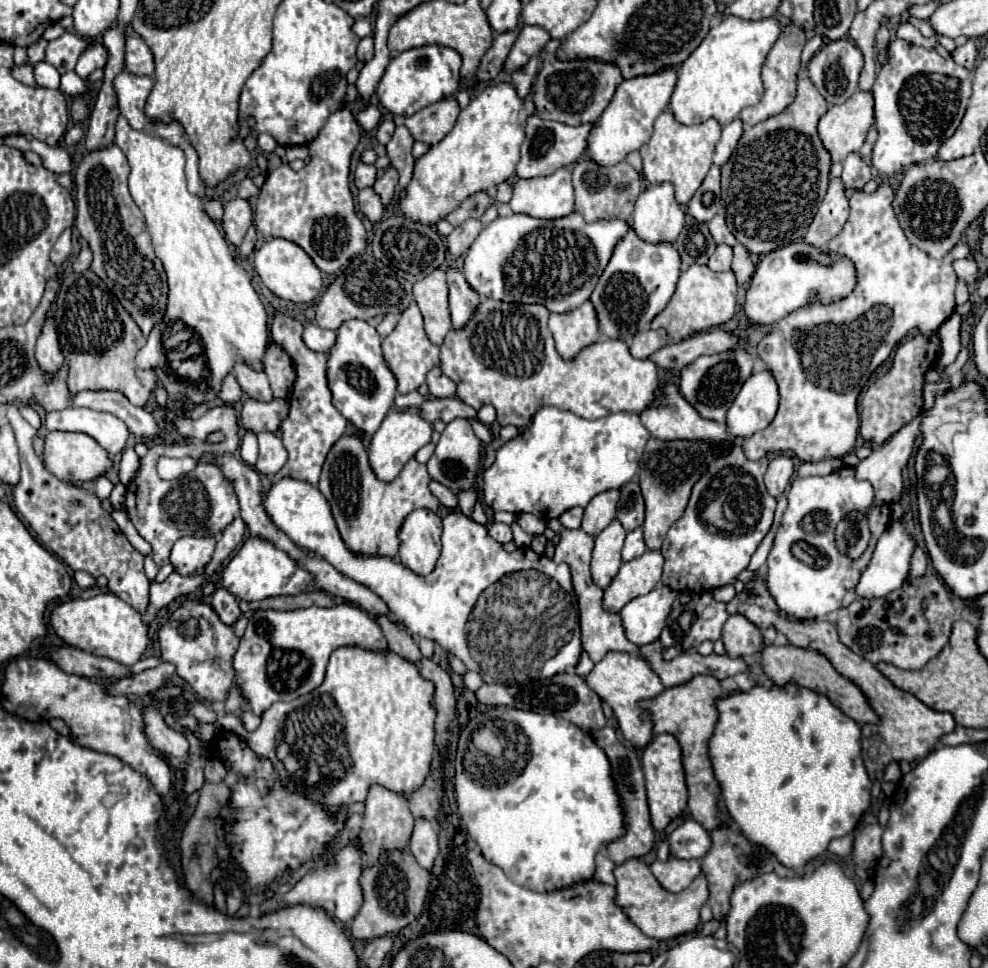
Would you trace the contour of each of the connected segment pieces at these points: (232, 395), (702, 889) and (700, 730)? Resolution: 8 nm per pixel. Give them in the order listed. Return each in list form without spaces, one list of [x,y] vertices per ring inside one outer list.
[[[228,375],[222,381],[220,393],[218,393],[218,401],[222,401],[222,403],[236,403],[236,401],[240,401],[240,395],[242,395],[240,385],[236,383],[236,379],[232,375]]]
[[[630,857],[628,861],[614,867],[616,877],[616,905],[628,915],[628,919],[646,935],[658,941],[666,941],[678,935],[684,935],[688,931],[694,931],[700,923],[700,907],[708,899],[708,887],[706,877],[700,875],[692,881],[692,885],[680,893],[668,893],[658,885],[654,875],[650,873],[648,865],[642,859]]]
[[[696,675],[690,681],[668,687],[664,693],[640,701],[640,707],[650,713],[650,721],[654,723],[652,731],[654,735],[670,733],[678,739],[682,749],[682,763],[686,773],[686,787],[688,787],[688,813],[692,819],[696,819],[700,825],[704,825],[708,831],[718,827],[722,817],[718,813],[718,783],[714,779],[714,771],[708,759],[708,739],[712,737],[718,713],[714,709],[714,699],[722,697],[720,683],[712,675]]]

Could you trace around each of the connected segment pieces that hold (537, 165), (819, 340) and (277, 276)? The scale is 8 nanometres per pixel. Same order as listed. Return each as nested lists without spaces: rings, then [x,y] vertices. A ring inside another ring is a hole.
[[[536,115],[528,117],[526,139],[520,147],[520,163],[516,167],[518,177],[530,179],[530,177],[538,177],[538,175],[550,175],[558,167],[566,167],[568,163],[574,163],[576,159],[580,159],[580,155],[584,155],[592,129],[594,129],[594,123],[564,125],[564,123],[556,123],[556,121],[544,121]],[[554,137],[556,137],[556,143],[554,143]]]
[[[880,183],[874,193],[854,191],[850,197],[850,217],[838,237],[828,243],[826,253],[844,255],[856,265],[856,289],[848,293],[848,297],[840,301],[832,301],[832,305],[820,305],[816,297],[804,309],[790,313],[780,319],[774,329],[758,343],[758,355],[774,373],[776,383],[780,387],[780,407],[774,421],[760,433],[744,439],[742,451],[750,461],[762,459],[772,451],[792,451],[802,461],[822,461],[822,459],[842,459],[850,451],[854,451],[860,419],[856,413],[856,399],[866,385],[868,377],[876,371],[876,367],[886,361],[892,349],[904,339],[904,335],[912,329],[920,333],[936,333],[938,327],[956,311],[954,289],[958,283],[956,271],[952,263],[958,259],[970,257],[970,249],[964,241],[960,241],[950,255],[944,259],[930,259],[926,253],[918,251],[912,243],[908,243],[902,227],[898,225],[892,211],[894,191],[890,185]]]
[[[270,239],[266,241],[254,257],[256,271],[262,279],[262,283],[280,299],[284,301],[294,301],[294,303],[310,303],[322,289],[322,271],[316,269],[312,257],[300,249],[294,241],[288,239]]]

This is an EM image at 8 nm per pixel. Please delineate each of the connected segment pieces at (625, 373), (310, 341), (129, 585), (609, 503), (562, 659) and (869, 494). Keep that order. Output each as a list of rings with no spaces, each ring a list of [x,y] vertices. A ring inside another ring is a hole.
[[[484,297],[476,307],[472,319],[460,329],[450,329],[440,347],[440,369],[456,383],[456,397],[474,409],[480,409],[482,405],[492,405],[496,409],[496,421],[502,427],[514,425],[518,429],[528,425],[534,411],[542,405],[554,405],[558,409],[572,411],[574,415],[584,419],[598,419],[616,411],[640,413],[654,401],[660,379],[656,365],[650,359],[634,359],[628,351],[628,345],[616,339],[598,341],[596,345],[580,349],[576,357],[562,359],[556,353],[554,337],[546,325],[548,315],[550,313],[548,309],[544,309],[544,305],[516,305]]]
[[[306,325],[304,343],[312,351],[328,353],[328,349],[332,349],[332,345],[336,343],[336,331],[326,331],[326,329],[320,329],[318,325]]]
[[[10,405],[6,419],[16,431],[16,441],[20,447],[20,481],[14,489],[14,507],[34,529],[38,541],[56,553],[72,571],[86,571],[92,577],[104,575],[108,579],[108,589],[122,601],[132,605],[140,615],[148,607],[150,581],[144,573],[144,555],[140,555],[124,537],[120,527],[114,523],[110,513],[106,513],[96,495],[82,489],[70,487],[58,477],[54,477],[36,457],[32,449],[32,437],[36,429],[20,415],[16,405]]]
[[[608,489],[608,493],[598,493],[596,497],[592,497],[592,501],[584,509],[582,529],[594,537],[602,529],[606,529],[610,521],[616,517],[618,499],[620,499],[620,489]]]
[[[577,625],[573,630],[572,641],[566,643],[566,645],[562,645],[562,647],[558,649],[556,657],[550,657],[550,659],[544,663],[540,678],[548,679],[548,677],[552,677],[552,675],[556,675],[556,673],[566,671],[568,667],[574,667],[574,665],[578,663],[580,651],[582,651],[581,632]]]
[[[842,467],[826,477],[796,477],[788,491],[788,509],[780,521],[774,545],[768,553],[766,585],[778,607],[798,619],[824,617],[840,607],[848,589],[854,589],[862,571],[870,563],[878,537],[890,523],[886,505],[868,509],[874,499],[874,489],[868,481],[856,481],[852,467]],[[850,509],[870,511],[870,545],[862,559],[848,561],[832,543],[832,529]]]

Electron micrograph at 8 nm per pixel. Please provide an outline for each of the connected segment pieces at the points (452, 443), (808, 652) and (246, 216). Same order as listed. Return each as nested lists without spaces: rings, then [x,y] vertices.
[[[454,419],[442,431],[440,441],[436,445],[436,451],[430,457],[430,461],[426,463],[426,467],[428,467],[428,473],[430,473],[432,479],[436,479],[438,483],[446,485],[448,489],[452,489],[452,493],[458,495],[462,491],[474,489],[478,473],[480,473],[480,467],[482,467],[482,459],[484,459],[482,441],[474,435],[470,421],[466,421],[466,419]]]
[[[768,645],[762,651],[762,667],[766,671],[766,675],[776,683],[776,685],[784,685],[788,681],[796,681],[802,687],[808,687],[816,693],[826,695],[842,713],[846,713],[848,717],[852,717],[858,725],[866,725],[866,723],[878,723],[880,717],[876,715],[876,711],[872,709],[872,705],[868,703],[866,695],[860,691],[860,687],[856,683],[852,683],[850,679],[846,679],[844,675],[840,675],[834,665],[828,661],[828,657],[824,657],[820,651],[816,649],[808,649],[808,647],[796,647],[796,645]]]
[[[236,197],[234,201],[226,203],[222,227],[224,227],[224,233],[230,243],[238,245],[250,225],[252,225],[252,207],[246,199]]]

